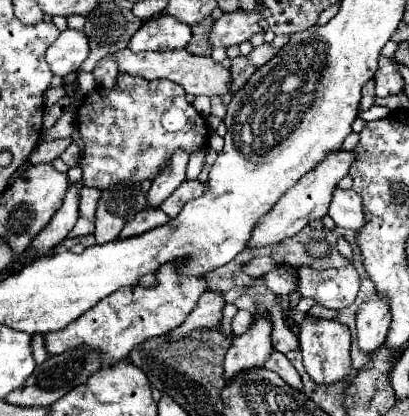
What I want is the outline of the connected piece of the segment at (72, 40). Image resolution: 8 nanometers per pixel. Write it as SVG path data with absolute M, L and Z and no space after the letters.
M63 30L47 50L47 62L55 76L77 72L89 56L89 40L83 30Z

